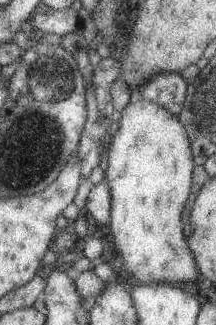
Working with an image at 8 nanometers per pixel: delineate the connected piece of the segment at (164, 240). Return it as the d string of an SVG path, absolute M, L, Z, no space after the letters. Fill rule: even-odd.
M142 97L130 101L118 115L108 140L104 163L105 181L111 194L109 226L115 238L116 251L123 258L124 267L134 275L134 282L173 285L192 281L196 286L199 270L189 242L182 233L184 226L180 218L191 193L196 165L186 127L180 122L179 115Z

